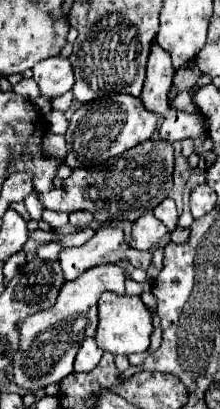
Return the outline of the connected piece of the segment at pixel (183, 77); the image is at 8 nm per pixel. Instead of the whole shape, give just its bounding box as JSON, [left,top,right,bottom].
[173,61,201,91]

